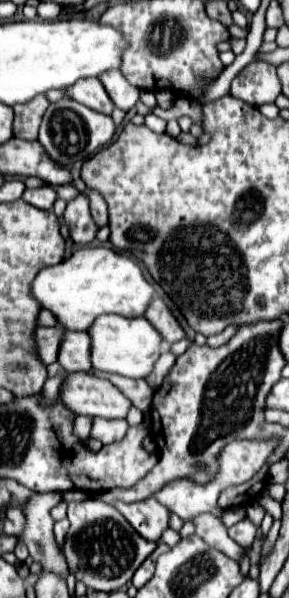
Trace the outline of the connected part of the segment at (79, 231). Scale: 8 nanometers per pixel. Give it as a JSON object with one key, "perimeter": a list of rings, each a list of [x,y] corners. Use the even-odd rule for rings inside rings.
{"perimeter":[[[79,194],[71,202],[67,202],[63,222],[71,232],[71,240],[75,244],[89,244],[95,240],[97,234],[97,224],[91,218],[89,212],[89,198],[85,194]]]}

